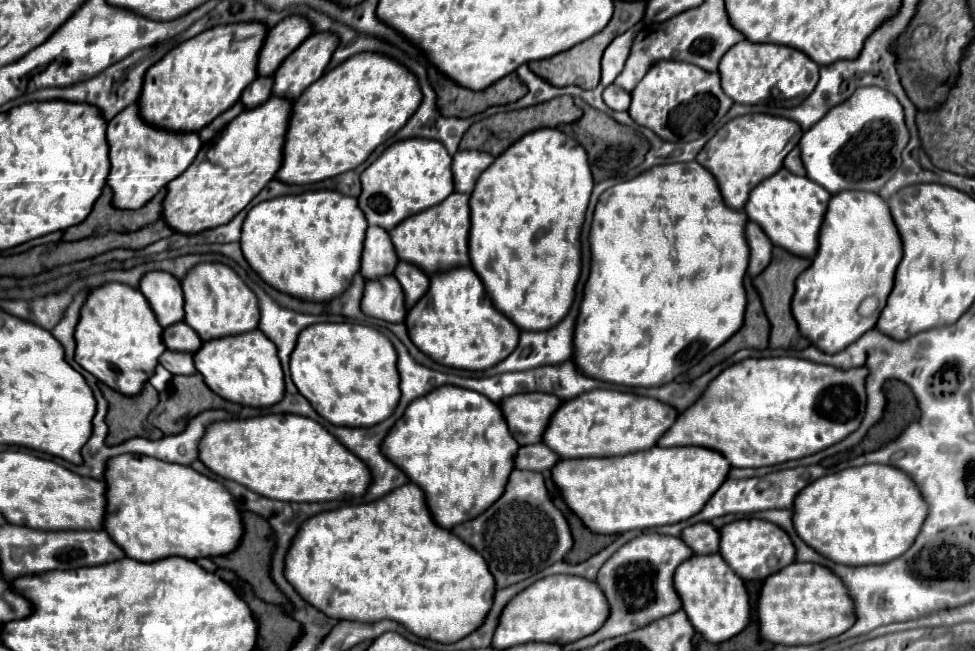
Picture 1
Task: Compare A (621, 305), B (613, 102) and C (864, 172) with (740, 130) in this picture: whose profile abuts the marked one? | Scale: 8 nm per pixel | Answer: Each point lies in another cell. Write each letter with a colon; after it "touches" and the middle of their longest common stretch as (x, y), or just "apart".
A: touches (718, 186)
B: apart
C: touches (800, 139)

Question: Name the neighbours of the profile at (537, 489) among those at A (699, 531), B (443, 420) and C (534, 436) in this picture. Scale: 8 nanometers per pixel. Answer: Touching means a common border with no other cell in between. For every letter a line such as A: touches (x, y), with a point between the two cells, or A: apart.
A: apart
B: touches (489, 506)
C: apart

